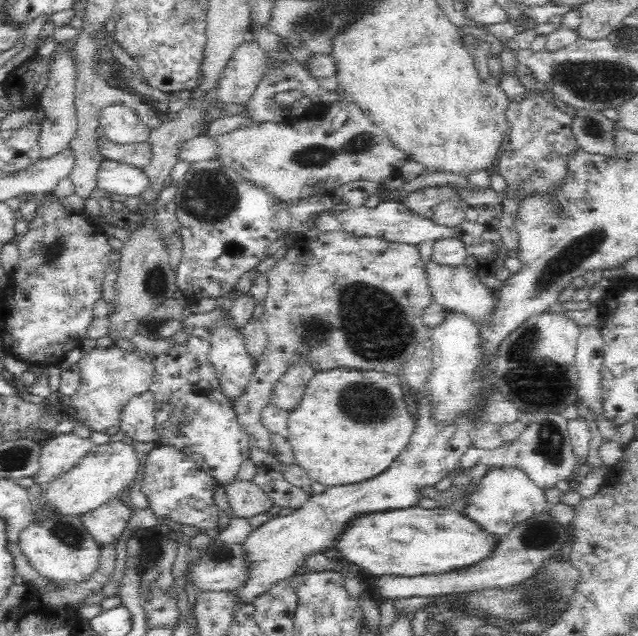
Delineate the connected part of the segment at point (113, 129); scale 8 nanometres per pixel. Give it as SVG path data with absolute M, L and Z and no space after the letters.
M113 104L102 109L99 126L111 143L122 145L143 143L149 140L151 130L138 120L133 109Z

